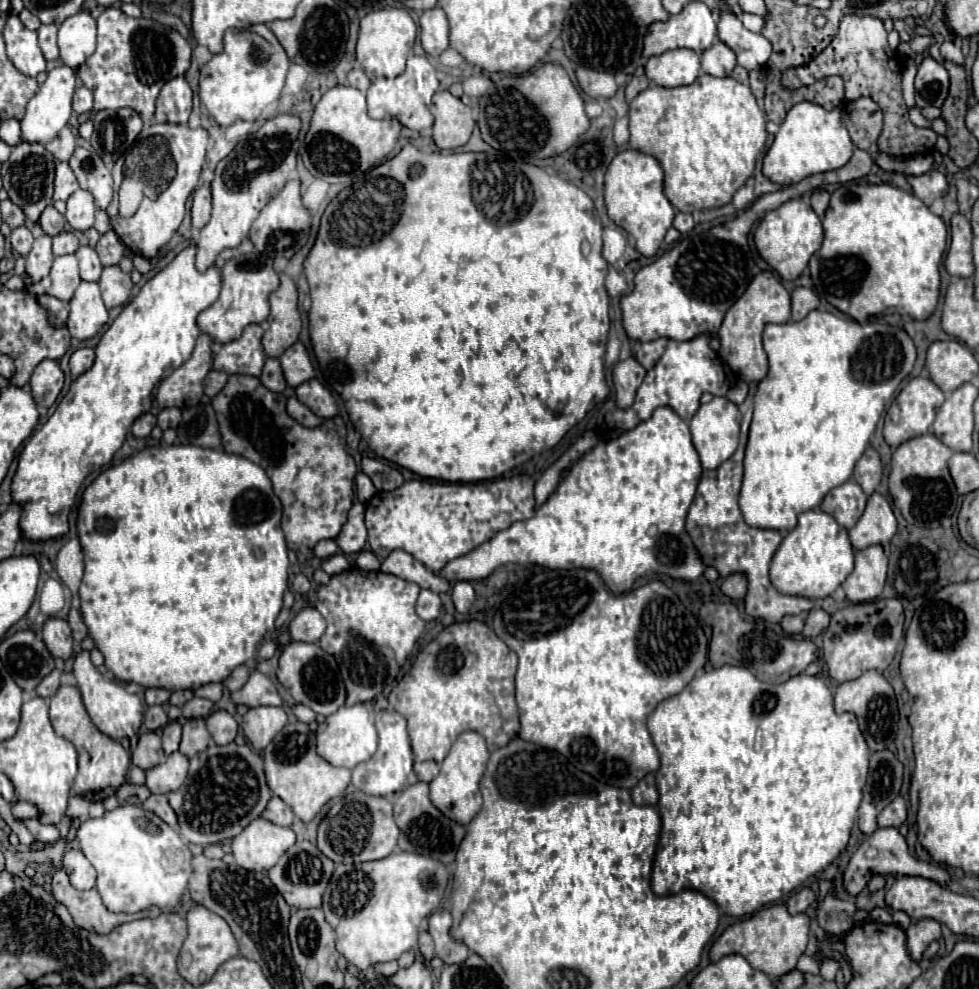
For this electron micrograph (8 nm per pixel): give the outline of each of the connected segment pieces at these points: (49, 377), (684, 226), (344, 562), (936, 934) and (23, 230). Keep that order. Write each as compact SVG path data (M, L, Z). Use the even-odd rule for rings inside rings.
M42 360L30 378L30 390L40 408L50 408L64 386L64 372L56 360Z
M676 212L676 216L674 216L674 228L676 228L678 232L686 234L686 232L692 230L692 226L694 226L694 222L692 222L692 216L690 216L690 214Z
M334 554L334 556L326 558L326 560L322 560L322 570L326 574L330 574L330 576L340 574L340 572L344 572L348 568L350 568L350 564L348 564L348 558L344 554Z
M932 918L916 920L916 922L910 924L906 934L908 934L908 952L916 962L920 962L926 948L930 946L930 942L941 938L941 924L938 924L936 920L932 920Z
M20 226L20 228L12 230L12 234L10 234L10 244L12 244L12 250L14 250L16 254L26 256L26 254L30 252L32 244L34 244L34 236L32 236L32 232L30 232L26 226Z

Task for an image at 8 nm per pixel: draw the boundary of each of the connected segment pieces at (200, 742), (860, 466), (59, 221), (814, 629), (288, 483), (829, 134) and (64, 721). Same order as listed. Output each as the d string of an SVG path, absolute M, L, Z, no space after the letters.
M188 720L182 726L182 742L180 742L180 752L188 758L200 754L210 742L210 732L206 728L206 722L200 720Z
M868 446L866 452L862 454L862 458L856 462L854 480L862 486L862 490L866 494L872 494L876 490L876 486L880 484L880 478L882 478L880 456L872 446Z
M52 204L44 208L44 212L42 212L42 216L40 216L38 222L40 222L42 230L44 230L46 234L50 234L50 236L56 236L58 232L62 232L62 230L64 230L64 224L66 224L64 216L62 216Z
M822 608L810 610L808 618L806 618L806 626L802 630L802 636L804 638L816 638L822 630L828 628L828 622L830 622L830 616Z
M230 376L220 394L212 398L216 418L220 424L222 446L230 454L240 454L254 464L260 464L274 484L274 492L282 502L282 530L286 534L288 548L298 554L300 562L308 562L316 542L324 538L336 538L346 522L346 514L354 500L354 476L358 472L354 458L346 452L346 426L340 416L324 420L322 426L306 428L298 424L286 412L286 396L270 392L254 376Z
M800 102L790 108L786 120L782 122L772 148L764 158L762 172L768 180L781 186L788 186L812 174L822 174L842 168L852 158L852 152L854 152L854 144L848 136L848 130L842 126L840 108L824 110L822 106Z
M76 686L58 688L58 692L50 700L50 720L56 734L70 740L78 750L78 774L74 778L72 790L90 800L98 800L100 792L110 788L110 796L112 796L126 782L126 772L130 768L130 754L118 740L102 734L94 726L94 722L90 720L82 704L82 698Z

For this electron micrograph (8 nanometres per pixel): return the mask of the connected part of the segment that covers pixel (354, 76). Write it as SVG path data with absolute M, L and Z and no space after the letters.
M354 68L354 70L350 70L350 74L348 74L348 84L350 84L352 88L358 88L358 90L366 92L368 86L370 86L370 80L368 80L368 76L366 76L366 72L364 72L362 68Z

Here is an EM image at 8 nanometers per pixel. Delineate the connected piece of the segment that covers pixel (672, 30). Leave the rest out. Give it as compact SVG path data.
M690 2L668 22L654 22L644 38L644 56L656 56L674 48L692 48L702 54L714 44L716 22L704 2Z

